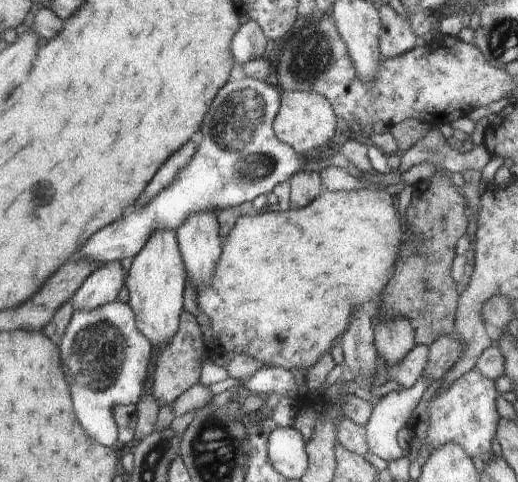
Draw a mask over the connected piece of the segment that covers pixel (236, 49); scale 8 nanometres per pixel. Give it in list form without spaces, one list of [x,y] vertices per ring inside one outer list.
[[[243,19],[240,30],[230,40],[230,54],[234,63],[243,65],[249,60],[262,58],[268,38],[264,36],[262,28],[254,20]]]

